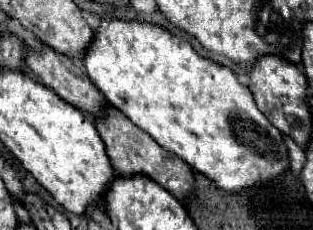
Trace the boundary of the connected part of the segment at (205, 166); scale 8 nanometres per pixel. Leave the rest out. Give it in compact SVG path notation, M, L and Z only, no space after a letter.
M115 18L101 20L101 28L95 32L95 42L83 66L91 82L103 90L103 96L113 108L121 110L135 126L153 136L159 146L183 158L193 170L205 174L221 190L241 192L289 170L291 160L283 134L257 108L251 90L243 86L229 68L201 58L187 40L173 36L161 26L121 22Z

